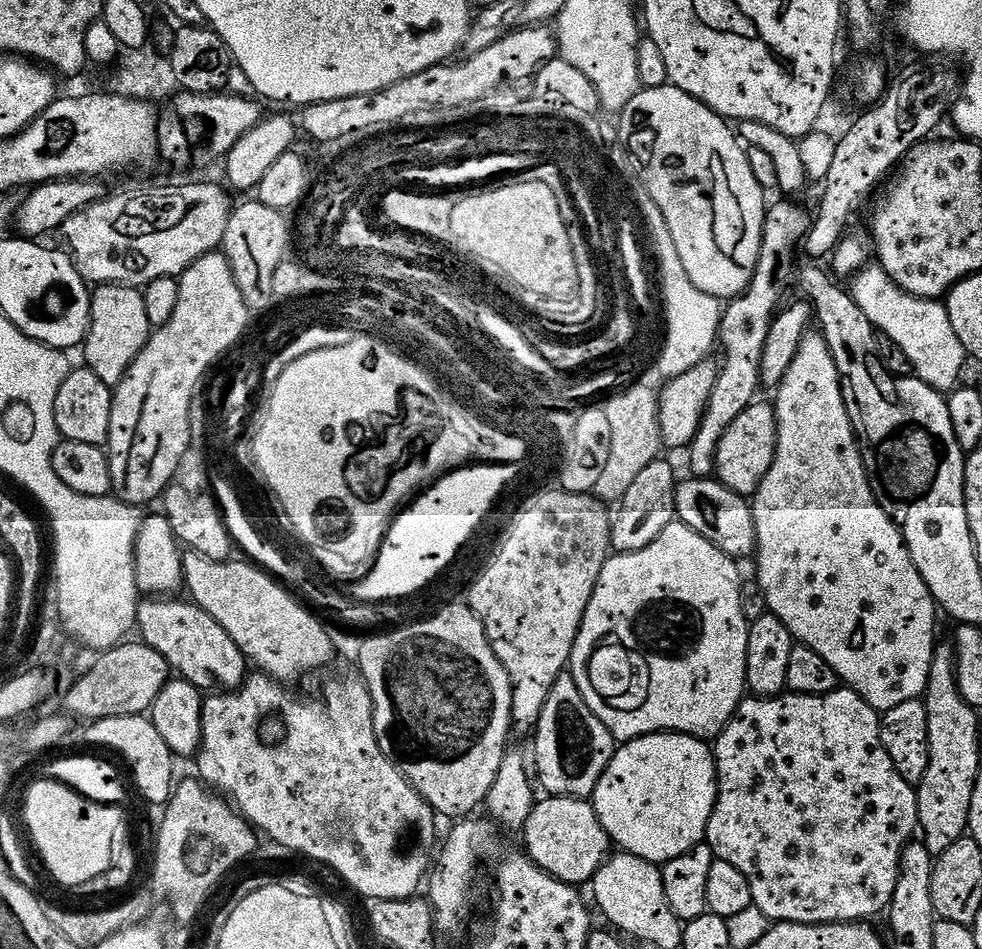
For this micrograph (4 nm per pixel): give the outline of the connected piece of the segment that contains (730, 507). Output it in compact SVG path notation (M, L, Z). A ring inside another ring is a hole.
M689 475L687 479L681 479L674 489L675 519L690 526L690 530L702 534L702 538L718 546L718 550L722 550L728 556L751 557L756 546L751 503L739 492L730 490L722 481L711 475Z

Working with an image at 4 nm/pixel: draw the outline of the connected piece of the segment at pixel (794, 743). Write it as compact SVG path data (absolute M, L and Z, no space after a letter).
M838 686L826 694L798 694L787 690L779 696L745 695L726 722L726 726L714 737L712 757L716 759L716 801L706 822L704 840L710 846L713 857L730 862L744 875L750 886L752 907L762 910L770 922L802 922L803 924L841 924L847 920L871 921L885 911L894 894L894 882L898 878L900 855L904 845L913 839L917 831L916 789L894 770L886 746L880 737L880 713L870 707L858 693L847 686Z

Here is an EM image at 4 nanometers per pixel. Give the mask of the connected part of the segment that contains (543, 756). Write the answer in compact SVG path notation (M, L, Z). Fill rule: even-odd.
M565 670L558 678L554 678L554 686L550 686L550 694L546 694L546 702L542 702L542 710L538 714L538 722L534 729L535 736L539 781L545 793L554 796L591 797L602 770L606 770L610 762L614 751L614 741L610 730L602 726L594 710L586 706L586 698L582 698L582 690L578 690L578 682L574 682L571 671Z

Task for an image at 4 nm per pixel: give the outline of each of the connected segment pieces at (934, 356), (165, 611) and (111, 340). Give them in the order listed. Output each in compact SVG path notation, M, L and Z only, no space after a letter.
M875 262L865 263L863 268L855 269L852 278L850 291L854 302L858 302L862 314L866 314L866 318L870 318L877 333L884 335L885 332L900 347L901 354L912 363L911 371L914 375L922 382L929 384L931 388L937 388L941 394L947 394L957 387L959 380L956 379L959 378L960 371L964 368L966 353L962 342L958 342L958 334L954 334L954 326L950 326L950 314L947 307L939 299L927 300L902 291Z
M144 598L137 603L134 628L137 633L140 631L139 639L143 643L154 646L154 650L158 650L162 658L166 658L169 669L178 674L179 679L188 680L196 688L201 690L239 688L246 675L246 669L244 669L246 657L240 652L234 638L230 638L230 634L226 634L226 630L222 630L222 626L218 626L218 622L214 622L214 618L210 618L210 614L206 614L206 610L202 610L197 604L187 599L184 599L185 601L172 599L176 598Z
M98 284L91 289L89 306L88 332L82 341L83 363L102 382L114 386L126 374L130 362L134 362L150 335L144 294L139 287L127 284Z

